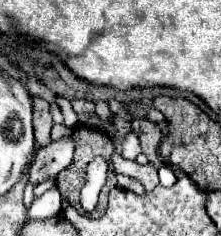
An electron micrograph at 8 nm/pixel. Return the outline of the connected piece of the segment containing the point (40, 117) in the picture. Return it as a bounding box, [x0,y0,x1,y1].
[33,97,51,147]

